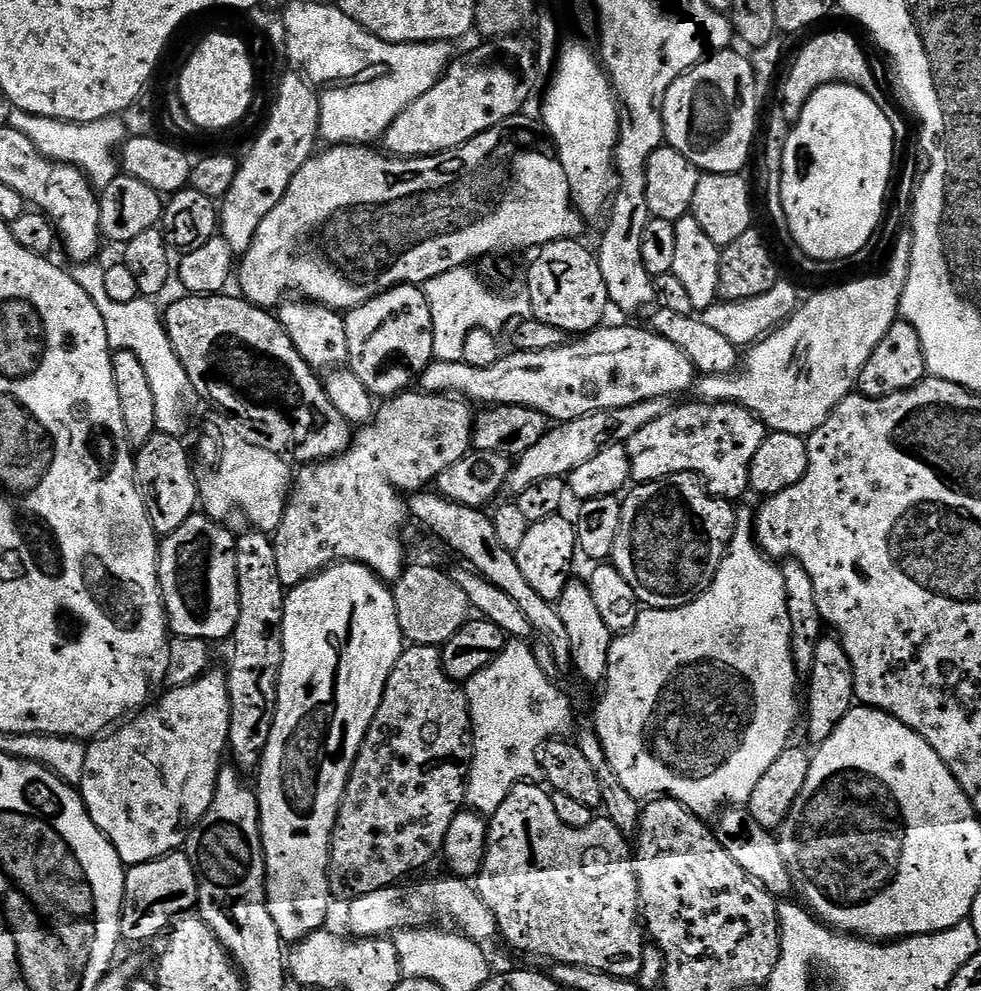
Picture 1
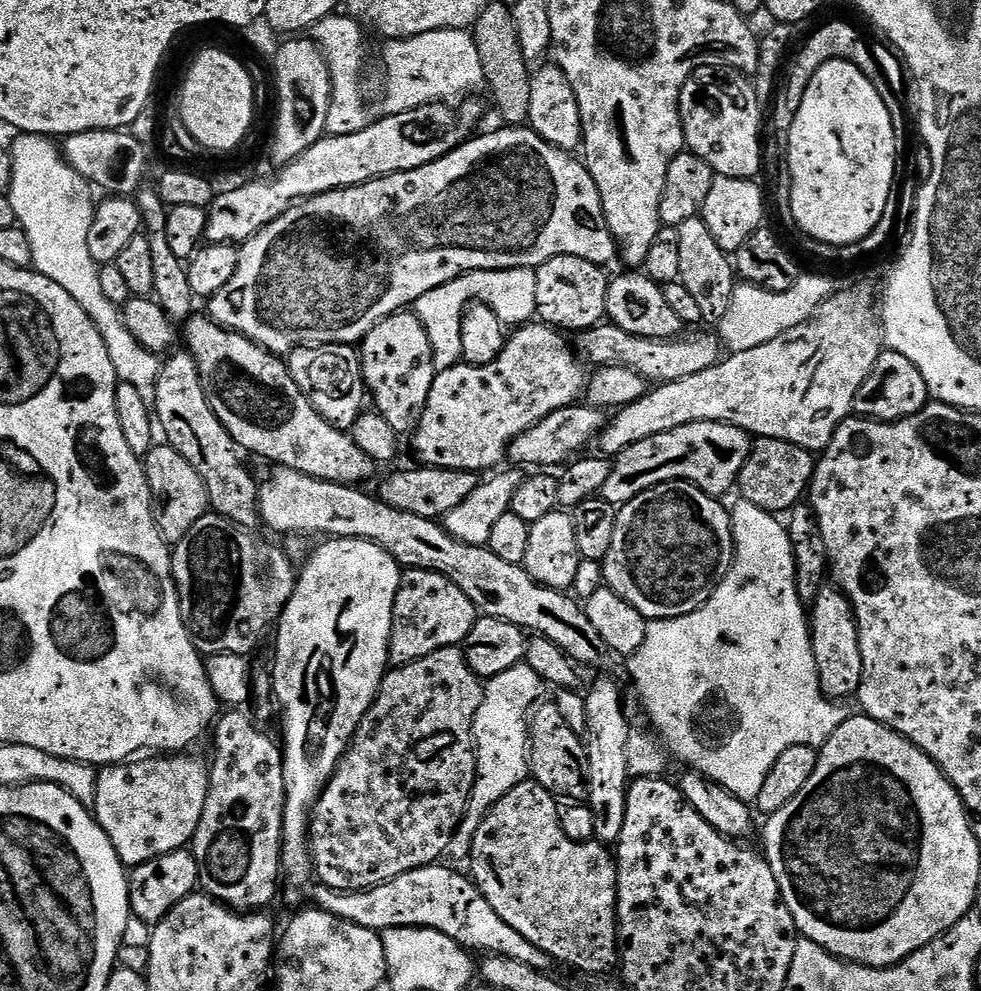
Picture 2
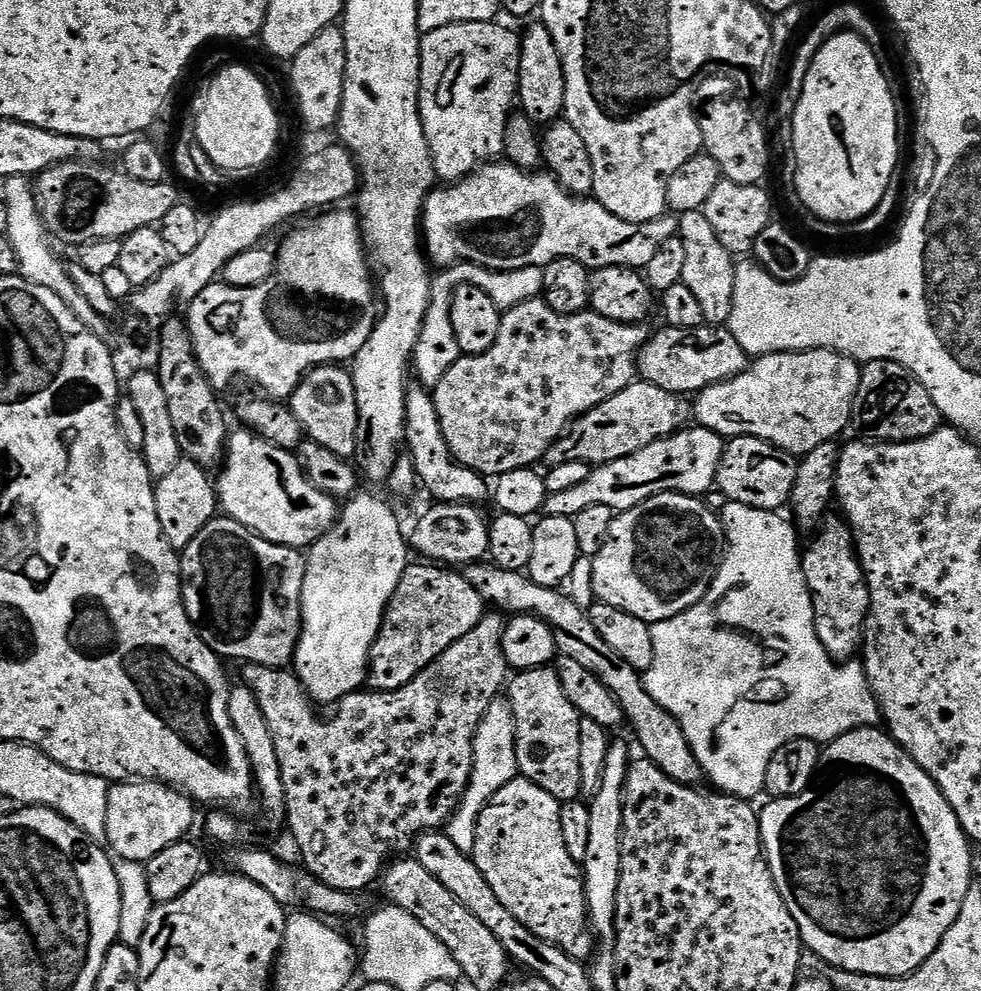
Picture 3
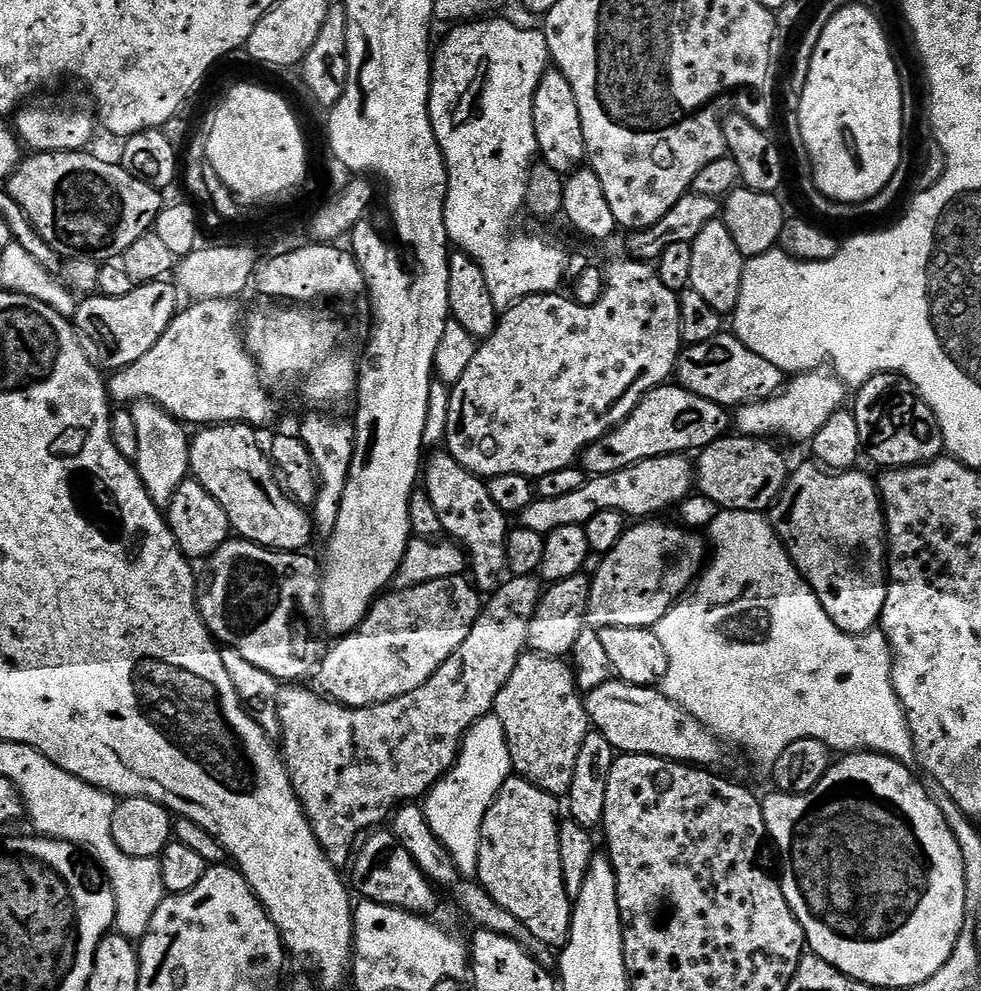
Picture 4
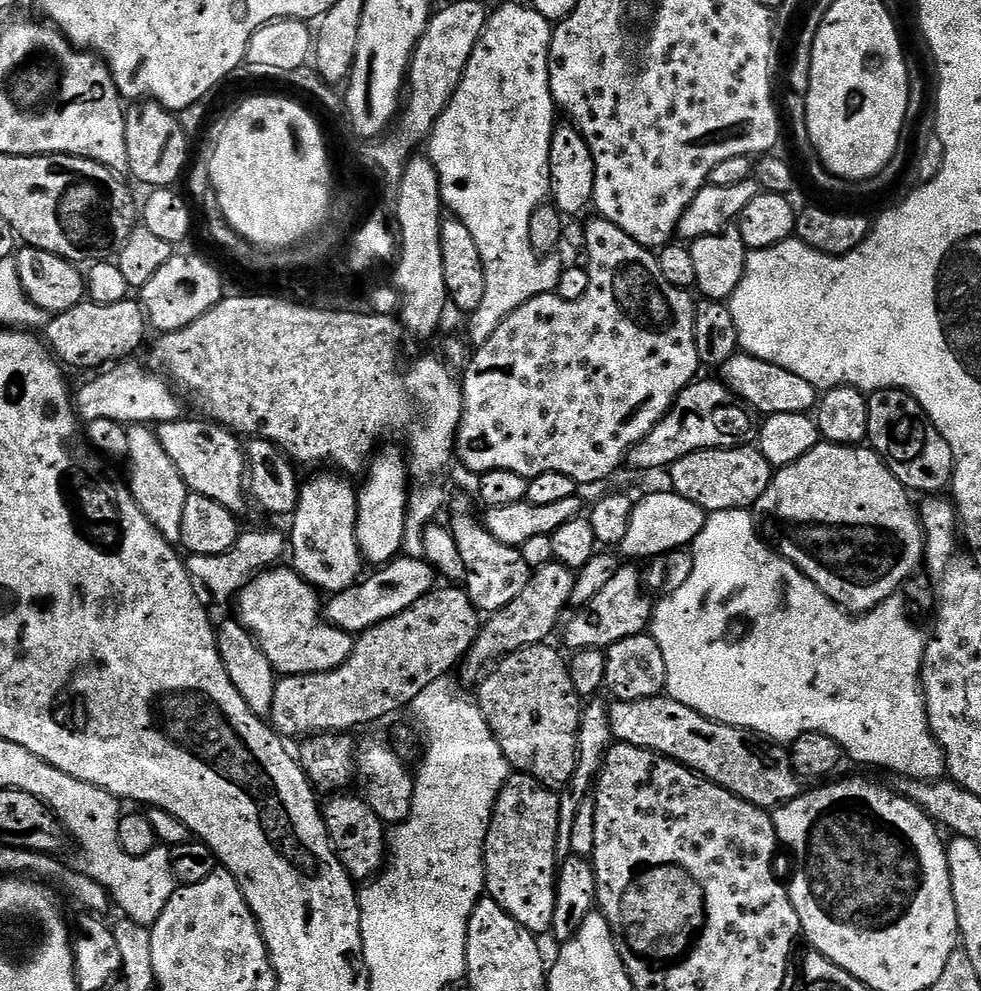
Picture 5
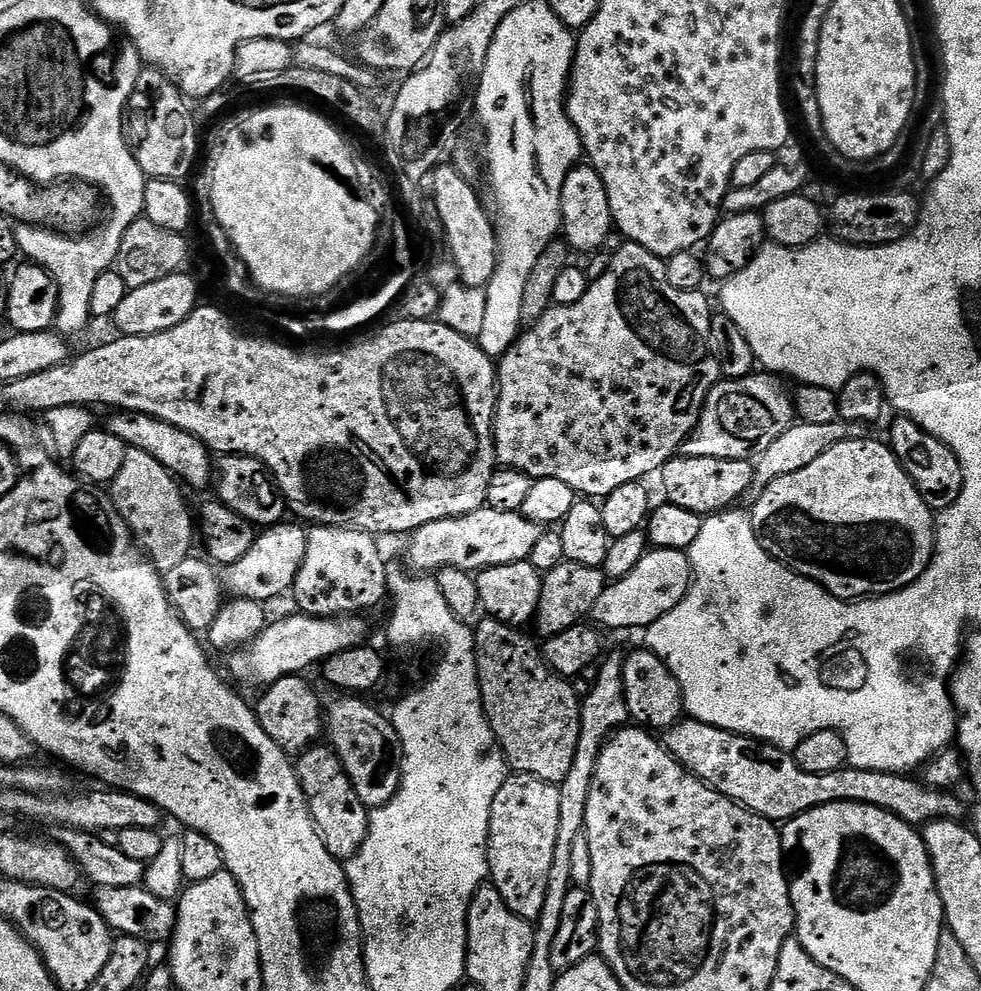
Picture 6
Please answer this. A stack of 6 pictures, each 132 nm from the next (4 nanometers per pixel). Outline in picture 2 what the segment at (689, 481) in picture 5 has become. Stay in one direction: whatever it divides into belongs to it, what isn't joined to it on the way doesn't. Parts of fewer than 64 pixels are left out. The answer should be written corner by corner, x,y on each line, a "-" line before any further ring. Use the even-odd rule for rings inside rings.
762,436
753,443
752,452
740,471
738,483
745,500
754,502
754,506
773,514
788,514
805,499
816,461
817,457
813,453
807,452
802,446
794,446
794,442

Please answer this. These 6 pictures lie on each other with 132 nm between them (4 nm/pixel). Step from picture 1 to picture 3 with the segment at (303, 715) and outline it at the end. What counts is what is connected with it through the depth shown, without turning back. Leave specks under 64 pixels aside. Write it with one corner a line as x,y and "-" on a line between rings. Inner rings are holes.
357,494
343,505
336,527
307,549
306,559
308,565
302,586
302,625
294,657
294,671
313,702
320,706
336,706
351,692
361,691
365,687
368,659
384,621
384,611
388,609
390,598
394,598
394,590
402,574
408,569
410,548
405,533
404,536
400,533
400,520
395,510
376,496

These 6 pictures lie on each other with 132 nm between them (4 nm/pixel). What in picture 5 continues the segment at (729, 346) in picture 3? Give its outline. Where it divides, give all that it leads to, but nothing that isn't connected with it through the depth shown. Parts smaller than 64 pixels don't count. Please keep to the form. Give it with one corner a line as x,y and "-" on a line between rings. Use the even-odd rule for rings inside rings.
737,351
735,356
731,356
725,362
718,372
719,379
726,385
732,393
739,396
749,408
756,409
757,413
763,414
765,417
776,414
804,414
811,413
818,404
818,390
810,382
806,382
806,378
801,378
799,374
790,374
790,370
786,370
782,366
774,366
770,362
766,362
757,356
749,356
747,352

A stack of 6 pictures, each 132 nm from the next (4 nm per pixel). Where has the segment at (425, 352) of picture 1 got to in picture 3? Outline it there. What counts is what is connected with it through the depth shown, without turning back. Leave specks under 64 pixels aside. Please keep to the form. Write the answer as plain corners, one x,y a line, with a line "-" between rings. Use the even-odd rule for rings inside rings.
423,386
409,387
406,394
406,422
404,423
404,444
406,454
414,462
414,470
418,474
423,491
428,491
433,501
441,504
474,504
483,505
483,500
490,496
490,484
485,477
463,468
452,456
450,446
446,446
446,438
442,434
442,422
438,422
438,410
433,393

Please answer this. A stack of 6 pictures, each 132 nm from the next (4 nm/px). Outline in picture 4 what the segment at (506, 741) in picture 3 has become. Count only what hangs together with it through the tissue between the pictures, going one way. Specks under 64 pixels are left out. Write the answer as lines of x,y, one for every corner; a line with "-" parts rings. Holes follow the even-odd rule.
494,714
482,717
475,726
464,736
464,743
460,745
460,755
456,758
450,771
444,773
443,780
438,781
433,786
423,801
422,807
426,818
430,822
430,830
446,846
446,850
454,858
456,869
459,870
461,877
472,878
476,876
478,866
478,846
480,845
480,831
482,822
494,802
494,798
500,793
500,788
513,775
514,769
510,750
506,742
506,734
502,730
502,722

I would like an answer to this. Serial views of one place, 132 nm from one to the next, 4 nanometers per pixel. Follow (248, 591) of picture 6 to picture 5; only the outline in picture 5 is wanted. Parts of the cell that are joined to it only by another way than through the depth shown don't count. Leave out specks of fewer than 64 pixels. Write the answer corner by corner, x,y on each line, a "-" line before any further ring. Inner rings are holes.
256,528
253,532
241,531
236,537
234,546
222,554
213,556
189,555
186,560
188,577
197,589
209,601
216,604
224,604
228,599
235,597
241,588
252,581
259,572
266,572
269,568
277,567
280,560
286,556
286,536
280,532
271,532
268,528

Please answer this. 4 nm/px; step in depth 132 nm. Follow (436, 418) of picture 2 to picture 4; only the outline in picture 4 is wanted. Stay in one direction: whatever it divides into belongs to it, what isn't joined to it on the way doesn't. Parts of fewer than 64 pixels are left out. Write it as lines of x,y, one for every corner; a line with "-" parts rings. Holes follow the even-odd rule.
616,258
616,261
607,269
606,267
602,272
602,279
604,281
605,289
601,292
598,299
595,300
590,306
582,306
576,303
575,300
569,298
564,294
545,294
542,296
527,296
525,300
520,300
517,304
512,305
497,319
496,328
492,332
492,335
487,340
483,341
477,347
474,358
470,362
470,366
466,366
466,374
462,374
460,381
454,385
451,385
450,392
452,397
448,400
448,421
445,422
444,428
448,431
448,444
446,444
446,451
454,457
459,464
466,470
470,470
475,476
481,478
491,478
498,474
522,474
529,478
539,478
542,474
551,474
554,470
562,470
563,468
573,467
581,459
584,449
589,448
594,442
598,442
598,438
602,438
612,428
616,428
631,414
638,406
638,402
642,402
642,398
651,388
658,388
661,384
667,384
673,379
676,371
676,357
680,355
682,351
682,341
680,338
680,315
678,314
678,302
680,301
679,295
672,292
666,286
662,286
662,278
656,272
655,267
651,263
642,260
633,260
631,258

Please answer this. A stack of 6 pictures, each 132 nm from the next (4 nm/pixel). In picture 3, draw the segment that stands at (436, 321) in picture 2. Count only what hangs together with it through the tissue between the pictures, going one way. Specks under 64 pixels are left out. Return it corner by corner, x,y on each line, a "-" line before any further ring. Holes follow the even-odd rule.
461,262
452,265
451,268
443,269
443,271
433,279
430,306
428,307
426,318
422,324
422,334
416,343
416,354
414,357
415,379
417,376
417,378
420,379
417,381
429,390
435,390
438,386
438,382
442,382
442,374
446,374
446,370
450,370
450,366
454,366
454,362
458,362
461,358
462,353
458,346
458,338
454,338
454,322
450,322
450,306
452,305
452,295
467,284
473,284
482,290
486,290
486,294
490,294
490,298
494,298
494,302
501,310
507,310
513,308
516,304
537,299
537,297
543,293
544,268
523,268
522,270
514,270
513,272
491,272
490,269
483,268
477,264
465,264

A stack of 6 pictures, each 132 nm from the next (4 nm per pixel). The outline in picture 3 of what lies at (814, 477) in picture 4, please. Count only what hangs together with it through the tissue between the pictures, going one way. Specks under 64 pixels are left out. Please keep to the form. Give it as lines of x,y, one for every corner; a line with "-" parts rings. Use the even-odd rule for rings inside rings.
829,519
811,537
812,545
802,552
804,577
812,595
814,626
822,646
837,662
848,662
861,651
864,623
868,620
870,590
864,567
852,541
852,530
843,519

